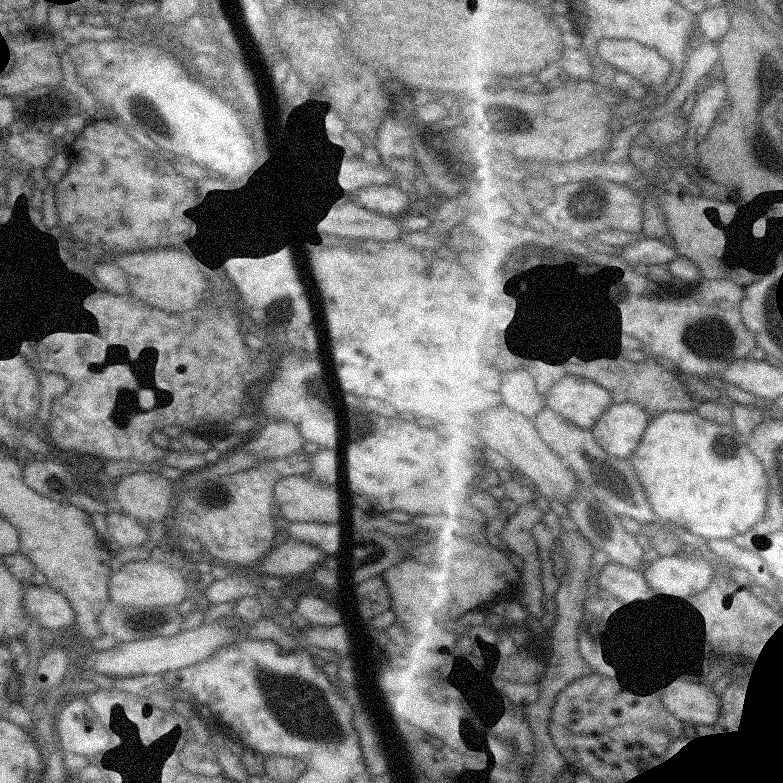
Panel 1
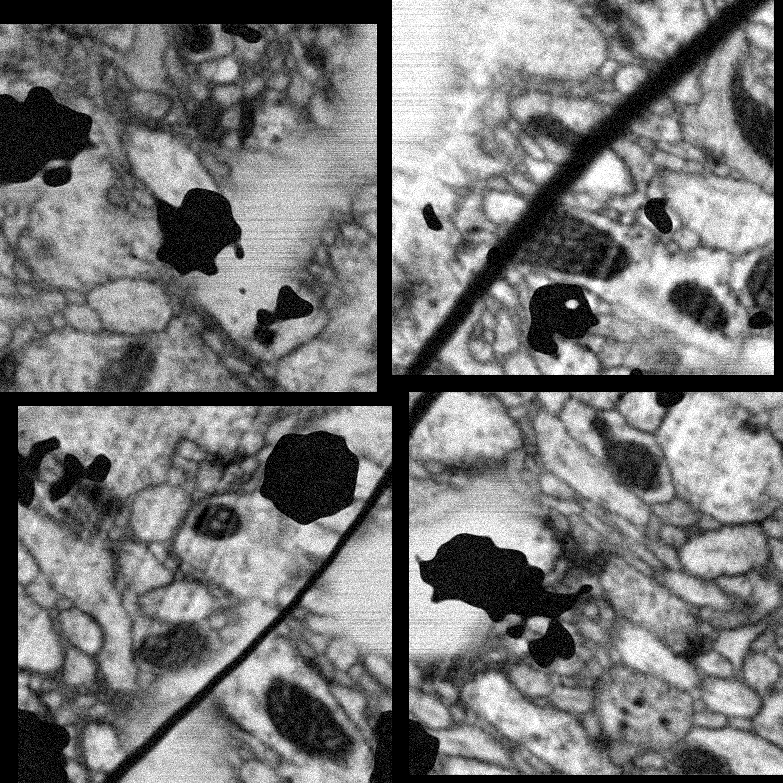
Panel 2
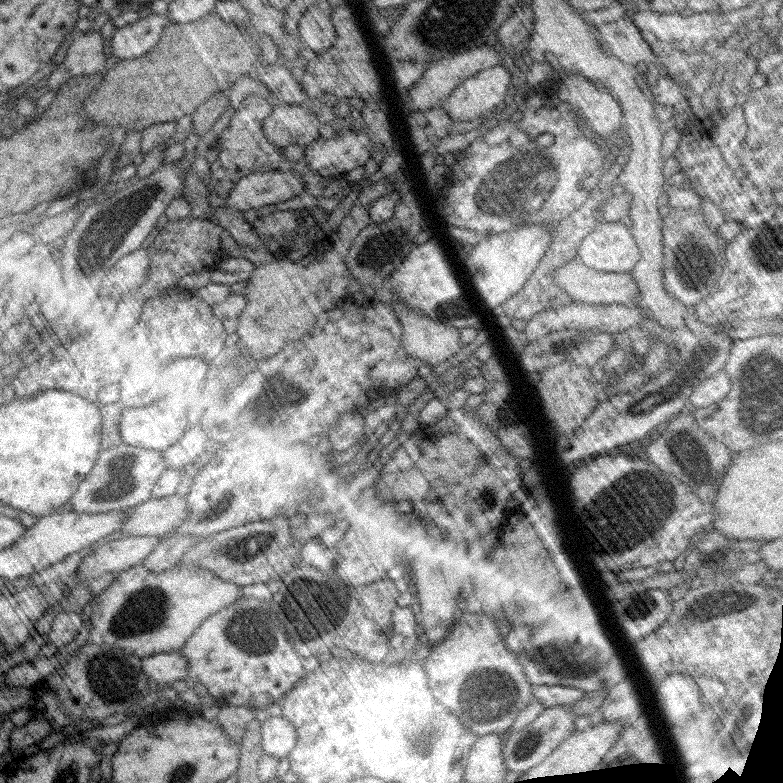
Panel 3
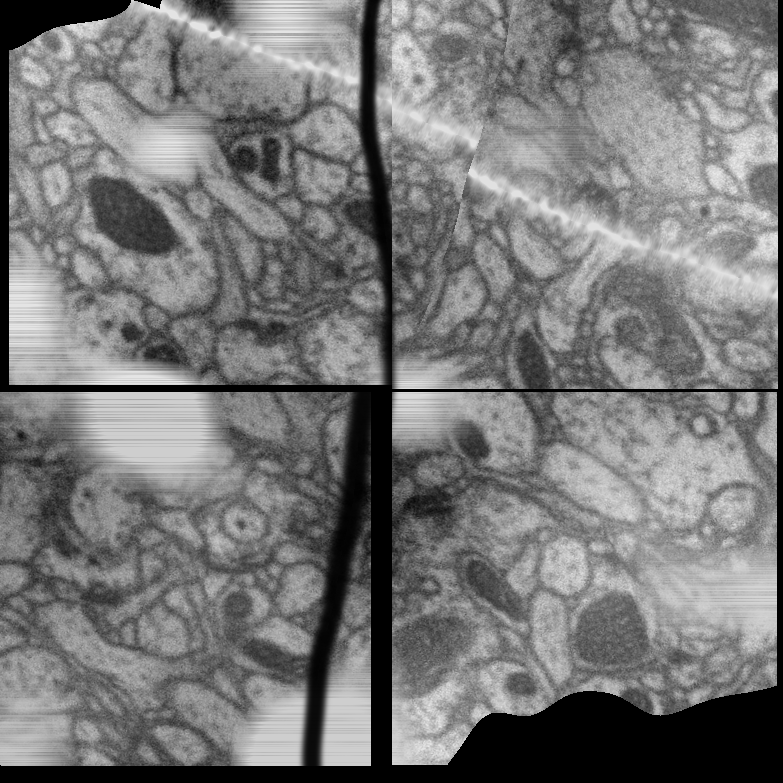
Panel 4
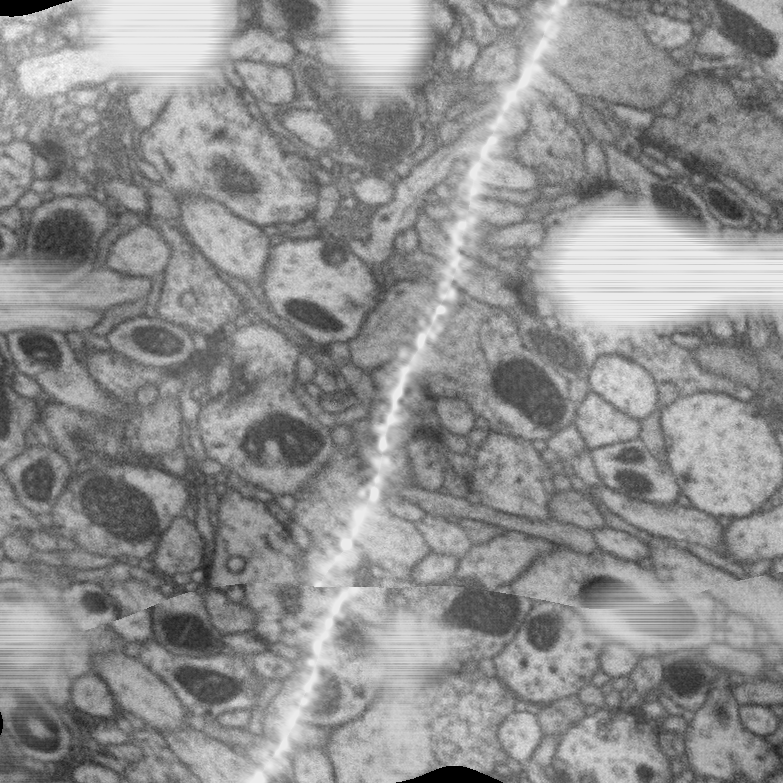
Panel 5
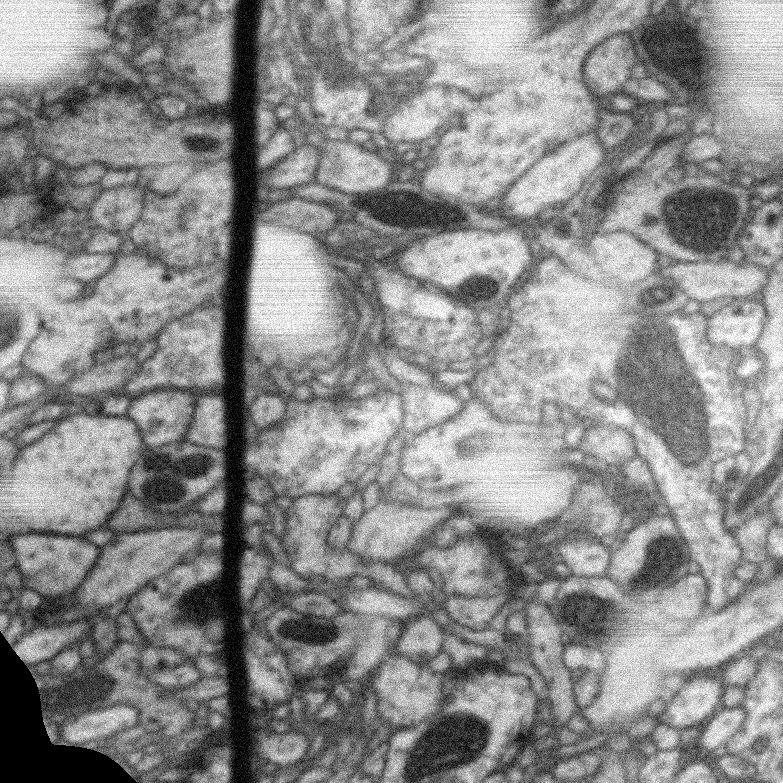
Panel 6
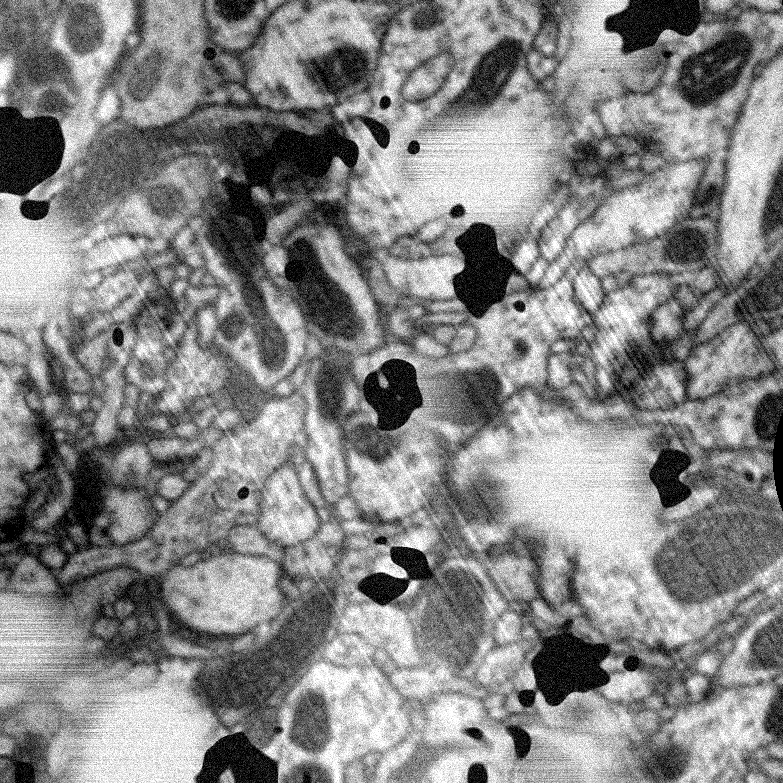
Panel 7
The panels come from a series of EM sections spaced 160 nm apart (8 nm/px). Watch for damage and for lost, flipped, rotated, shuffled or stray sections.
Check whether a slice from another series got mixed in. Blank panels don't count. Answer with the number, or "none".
7

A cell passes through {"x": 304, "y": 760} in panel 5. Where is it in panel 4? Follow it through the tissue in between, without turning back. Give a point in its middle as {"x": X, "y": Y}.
{"x": 6, "y": 579}

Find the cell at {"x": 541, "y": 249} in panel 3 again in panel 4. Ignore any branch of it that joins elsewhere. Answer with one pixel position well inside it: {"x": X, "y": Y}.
{"x": 584, "y": 479}

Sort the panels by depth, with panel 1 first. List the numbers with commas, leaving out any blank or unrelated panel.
1, 2, 6, 4, 5, 3

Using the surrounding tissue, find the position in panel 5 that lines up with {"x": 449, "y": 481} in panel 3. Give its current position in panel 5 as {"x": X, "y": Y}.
{"x": 350, "y": 500}

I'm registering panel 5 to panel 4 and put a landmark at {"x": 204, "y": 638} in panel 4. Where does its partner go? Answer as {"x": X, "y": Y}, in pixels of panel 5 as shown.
{"x": 187, "y": 654}

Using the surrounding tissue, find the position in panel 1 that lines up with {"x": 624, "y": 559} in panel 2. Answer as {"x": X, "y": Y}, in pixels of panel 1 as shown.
{"x": 602, "y": 575}

